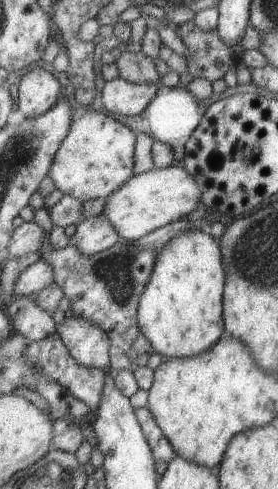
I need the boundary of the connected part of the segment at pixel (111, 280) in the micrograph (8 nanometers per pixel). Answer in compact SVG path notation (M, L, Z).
M43 207L34 210L33 222L47 233L38 251L39 260L49 264L53 282L68 297L70 301L68 313L92 321L103 329L104 335L108 337L111 371L132 372L145 366L154 349L139 329L136 309L142 289L152 272L157 250L146 250L137 246L134 241L128 242L123 239L118 239L111 247L90 256L80 254L72 245L54 249L49 242L52 223Z

